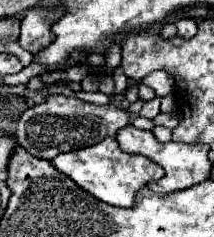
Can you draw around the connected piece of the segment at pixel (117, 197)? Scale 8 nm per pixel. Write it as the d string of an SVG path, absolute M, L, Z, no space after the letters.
M105 137L97 145L57 155L51 163L57 171L61 171L69 179L73 179L89 195L93 195L95 199L105 201L109 205L117 205L117 207L131 207L135 193L141 187L145 187L149 181L163 177L163 169L157 163L153 163L151 159L147 159L143 155L129 155L129 153L121 151L115 137Z

